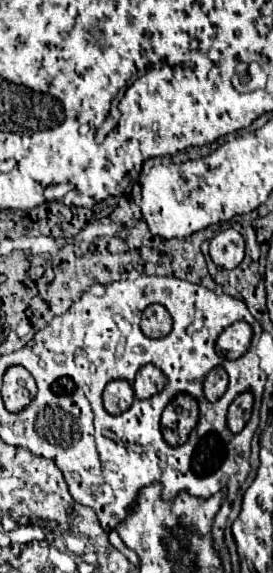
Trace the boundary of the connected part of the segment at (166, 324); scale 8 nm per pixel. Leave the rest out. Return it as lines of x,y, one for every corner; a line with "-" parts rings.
150,304
142,314
140,328
148,338
162,338
172,330
172,316
162,304

